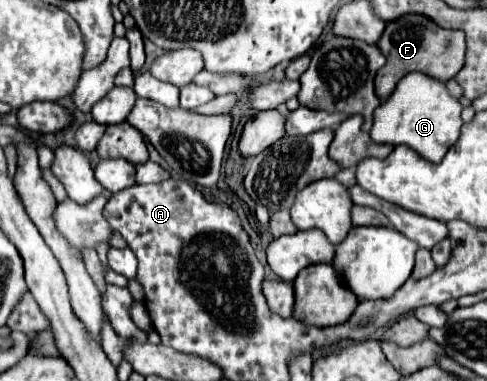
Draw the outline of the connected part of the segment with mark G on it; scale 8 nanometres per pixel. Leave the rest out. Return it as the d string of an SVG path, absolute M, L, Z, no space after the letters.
M421 72L407 74L399 80L393 94L377 108L375 122L371 128L371 140L383 142L383 144L405 144L413 148L417 154L431 162L441 162L445 152L457 142L461 136L461 118L463 106L457 98L453 98L445 84L439 80L431 80L431 76L425 76Z

